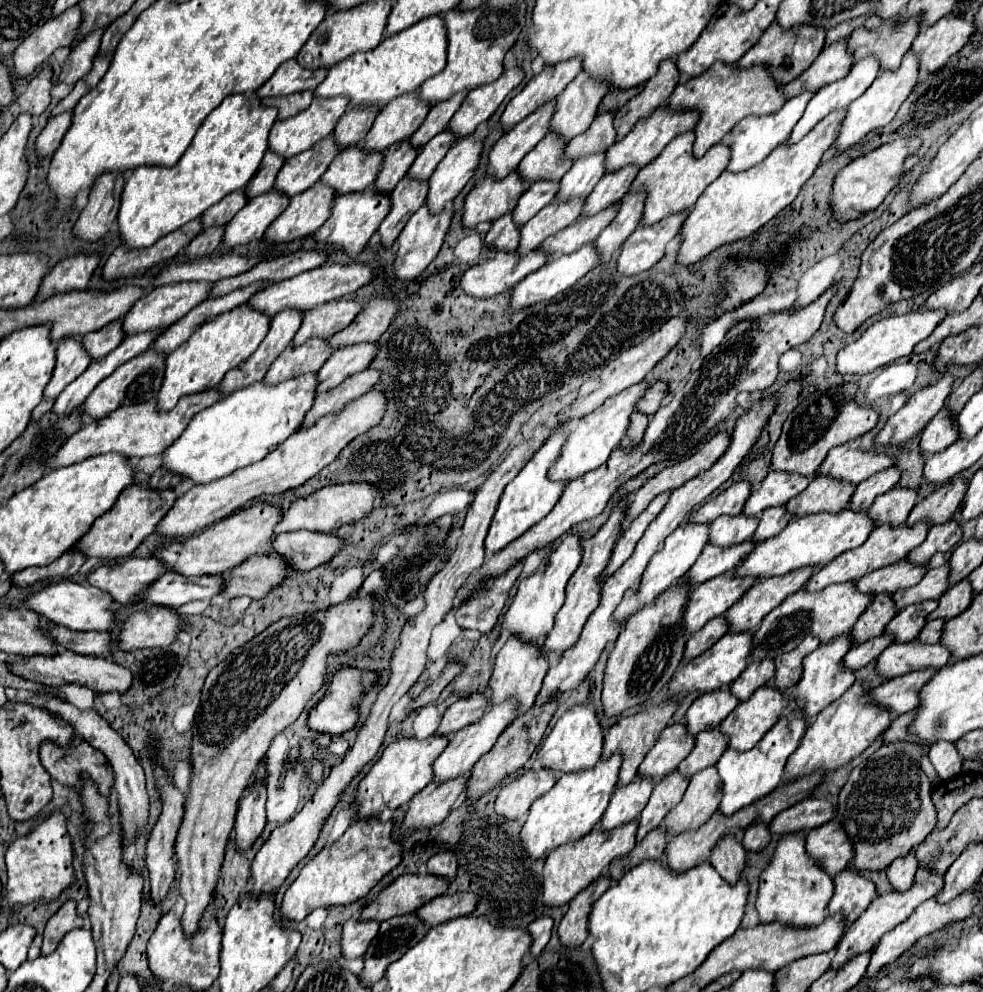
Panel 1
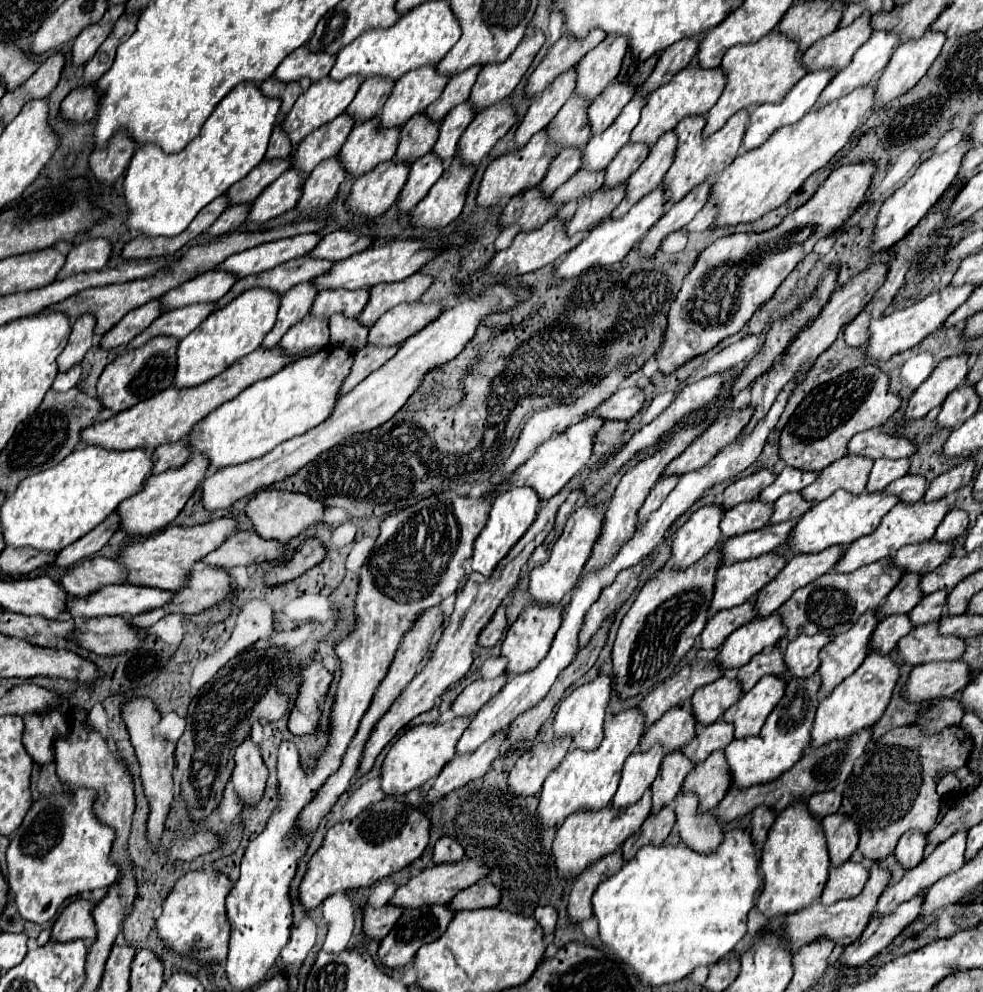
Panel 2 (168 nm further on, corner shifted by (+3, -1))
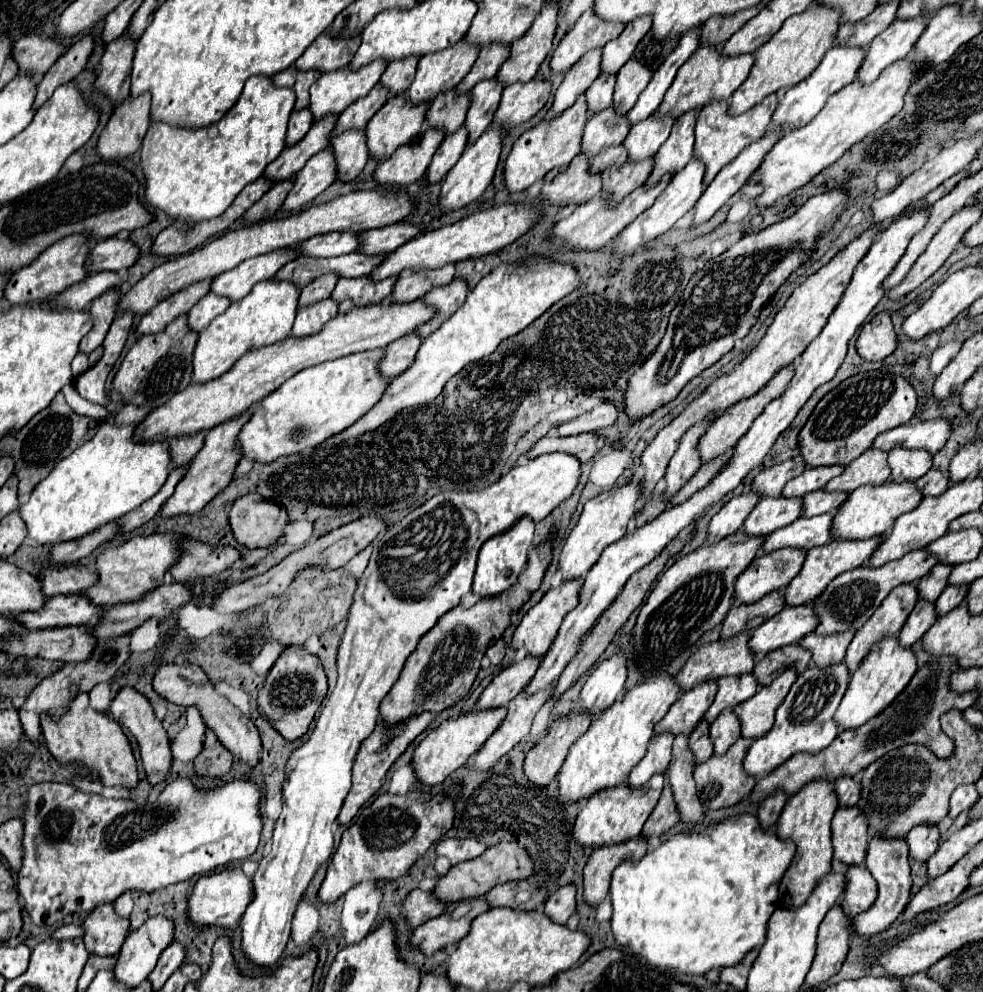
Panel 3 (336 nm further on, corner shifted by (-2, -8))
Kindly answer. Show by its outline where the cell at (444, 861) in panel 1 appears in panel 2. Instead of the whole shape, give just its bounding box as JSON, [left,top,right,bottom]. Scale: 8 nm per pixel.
[433,837,465,863]

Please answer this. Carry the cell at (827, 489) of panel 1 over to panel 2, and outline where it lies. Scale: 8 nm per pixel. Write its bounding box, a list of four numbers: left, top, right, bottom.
[801,455,873,501]

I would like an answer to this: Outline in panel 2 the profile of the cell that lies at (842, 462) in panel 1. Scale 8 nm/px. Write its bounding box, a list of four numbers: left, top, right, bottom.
[849,427,917,457]

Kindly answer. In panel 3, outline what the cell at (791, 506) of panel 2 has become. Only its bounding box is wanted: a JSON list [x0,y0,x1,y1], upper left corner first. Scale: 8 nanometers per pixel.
[802,490,848,516]

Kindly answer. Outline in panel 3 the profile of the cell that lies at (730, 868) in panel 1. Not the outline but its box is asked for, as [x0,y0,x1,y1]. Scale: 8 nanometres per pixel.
[668,736,704,824]

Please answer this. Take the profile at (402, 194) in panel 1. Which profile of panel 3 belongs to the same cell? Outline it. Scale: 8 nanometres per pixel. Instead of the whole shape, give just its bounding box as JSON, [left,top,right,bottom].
[426,126,466,184]

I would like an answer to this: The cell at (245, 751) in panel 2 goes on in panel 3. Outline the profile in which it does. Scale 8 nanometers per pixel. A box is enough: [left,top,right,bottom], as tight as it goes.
[154,662,262,768]

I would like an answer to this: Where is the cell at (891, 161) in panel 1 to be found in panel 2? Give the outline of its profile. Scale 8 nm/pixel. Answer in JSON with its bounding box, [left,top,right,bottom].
[655,161,875,375]

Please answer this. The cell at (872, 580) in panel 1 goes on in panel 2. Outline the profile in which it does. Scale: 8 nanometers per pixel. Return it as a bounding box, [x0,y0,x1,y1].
[895,539,957,575]

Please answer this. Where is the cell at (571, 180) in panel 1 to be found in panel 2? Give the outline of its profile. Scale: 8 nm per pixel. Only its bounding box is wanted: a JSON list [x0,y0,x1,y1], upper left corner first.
[583,95,647,171]

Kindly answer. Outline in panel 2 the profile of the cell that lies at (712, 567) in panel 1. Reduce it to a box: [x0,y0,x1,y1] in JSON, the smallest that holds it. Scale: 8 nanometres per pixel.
[721,521,797,563]

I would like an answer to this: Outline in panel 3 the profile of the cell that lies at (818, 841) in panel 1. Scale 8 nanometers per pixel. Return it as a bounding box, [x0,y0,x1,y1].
[832,806,868,864]

